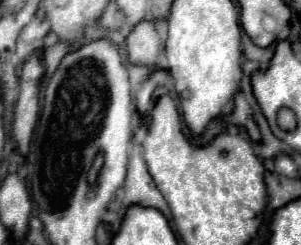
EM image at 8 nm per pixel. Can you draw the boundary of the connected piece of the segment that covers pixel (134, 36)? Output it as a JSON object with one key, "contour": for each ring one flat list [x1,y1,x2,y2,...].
{"contour":[[141,20,127,36,129,62,133,64,155,64,155,56,161,48,161,36,155,20]]}

